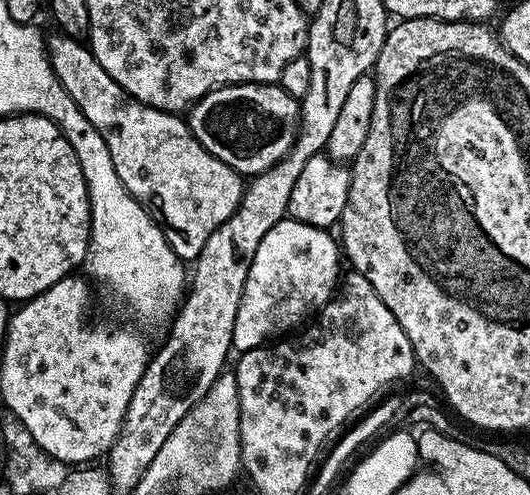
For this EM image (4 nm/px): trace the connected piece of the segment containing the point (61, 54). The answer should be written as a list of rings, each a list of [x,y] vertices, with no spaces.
[[[48,35],[45,43],[57,82],[65,86],[65,94],[77,102],[77,110],[89,118],[97,134],[105,138],[113,170],[117,170],[125,190],[154,218],[179,259],[193,262],[209,242],[209,234],[237,210],[243,197],[244,177],[211,156],[197,142],[182,115],[143,104],[113,82],[82,39],[54,35]]]

